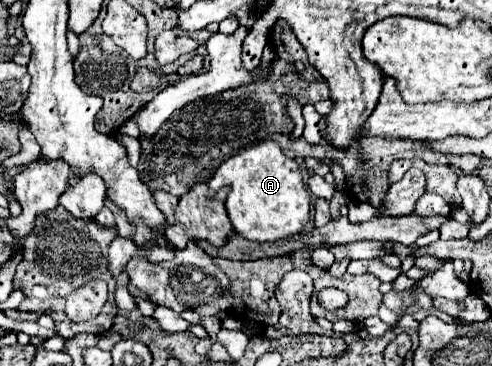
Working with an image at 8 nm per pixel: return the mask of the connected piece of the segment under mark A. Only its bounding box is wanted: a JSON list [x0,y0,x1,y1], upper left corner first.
[207,141,310,241]

